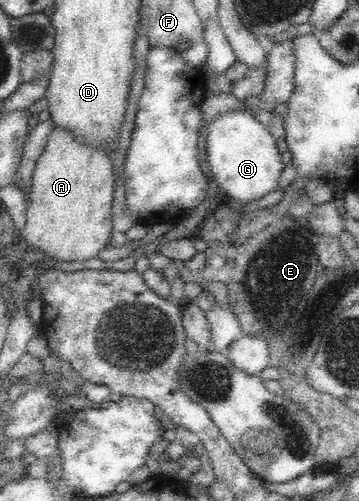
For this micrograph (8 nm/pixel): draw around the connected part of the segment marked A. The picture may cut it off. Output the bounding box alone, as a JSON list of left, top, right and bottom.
[20,126,117,262]

